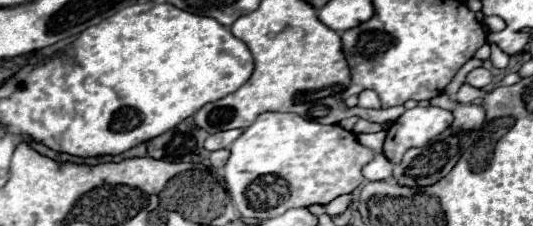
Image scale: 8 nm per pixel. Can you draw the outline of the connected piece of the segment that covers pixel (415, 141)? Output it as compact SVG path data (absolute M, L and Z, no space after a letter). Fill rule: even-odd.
M416 106L416 108L412 108L412 110L406 110L406 112L390 126L390 130L388 130L388 134L386 134L384 156L386 156L392 164L400 164L406 150L427 146L434 136L438 136L440 132L444 132L450 124L452 124L452 114L450 114L448 110L444 110L444 108L436 108L436 106Z

